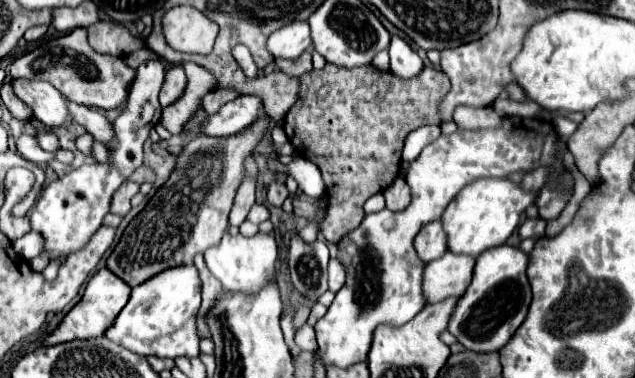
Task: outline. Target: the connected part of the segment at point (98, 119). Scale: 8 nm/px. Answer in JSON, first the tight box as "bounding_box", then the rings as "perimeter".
{"bounding_box":[70,103,116,145],"perimeter":[[[70,103],[70,111],[72,111],[72,119],[76,119],[80,125],[84,125],[86,131],[96,137],[96,141],[110,145],[116,139],[114,127],[104,115],[96,113],[94,109],[88,109],[84,105],[76,105],[76,103]]]}

